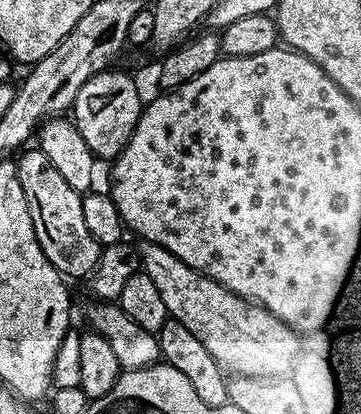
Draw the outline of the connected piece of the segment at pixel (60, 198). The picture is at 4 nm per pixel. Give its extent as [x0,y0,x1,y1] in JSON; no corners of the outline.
[16,147,103,278]

